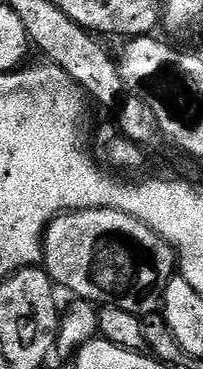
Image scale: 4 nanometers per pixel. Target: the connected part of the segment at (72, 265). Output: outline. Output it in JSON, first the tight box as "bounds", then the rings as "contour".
{"bounds":[42,209,177,316],"contour":[[[85,209],[84,211],[65,211],[63,214],[49,224],[43,236],[43,258],[42,266],[45,268],[47,276],[50,277],[52,284],[56,288],[64,287],[76,299],[84,299],[86,303],[98,305],[99,307],[120,307],[125,309],[125,313],[133,313],[137,316],[154,315],[160,310],[163,294],[167,288],[167,282],[173,278],[177,271],[177,256],[168,243],[164,242],[149,225],[137,221],[137,217],[129,217],[129,213],[121,213],[117,209]]]}

